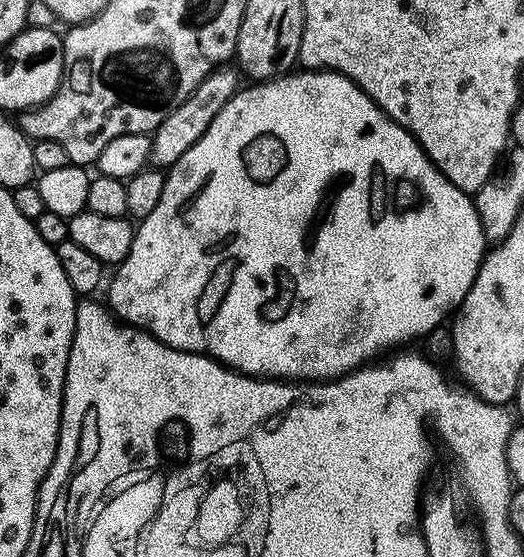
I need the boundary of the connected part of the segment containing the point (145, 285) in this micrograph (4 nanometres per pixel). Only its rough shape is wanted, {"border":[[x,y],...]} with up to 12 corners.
{"border":[[339,71],[243,86],[109,310],[333,381],[457,312],[475,200]]}

